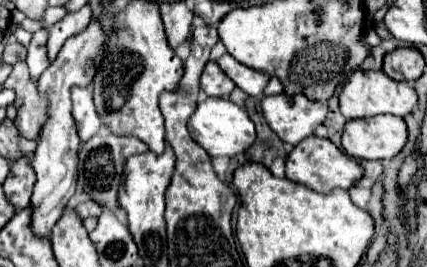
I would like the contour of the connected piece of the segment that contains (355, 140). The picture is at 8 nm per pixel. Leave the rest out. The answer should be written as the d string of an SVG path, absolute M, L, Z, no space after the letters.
M394 115L348 119L342 133L342 147L356 159L392 159L408 137L406 123Z

